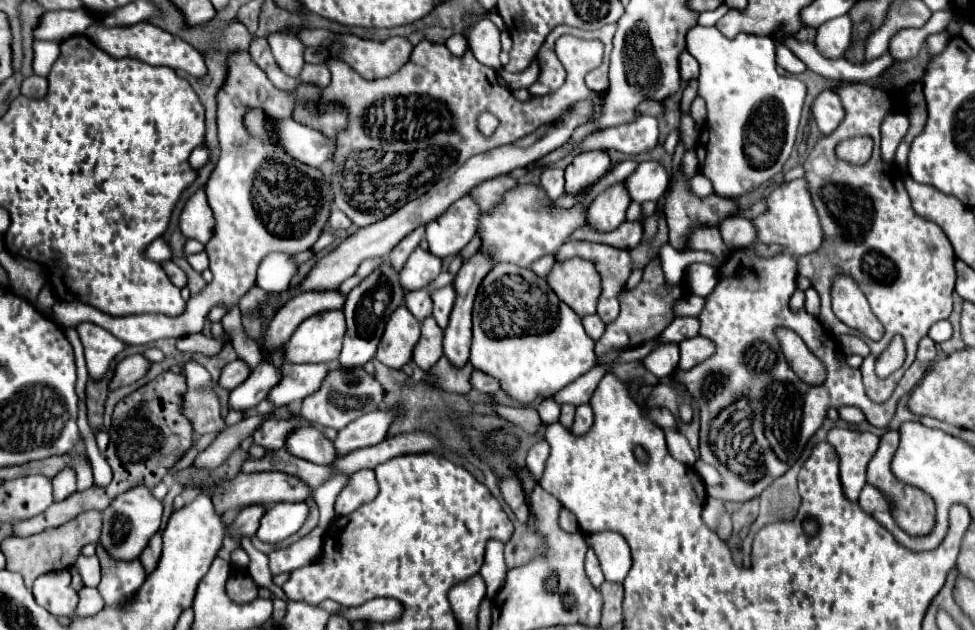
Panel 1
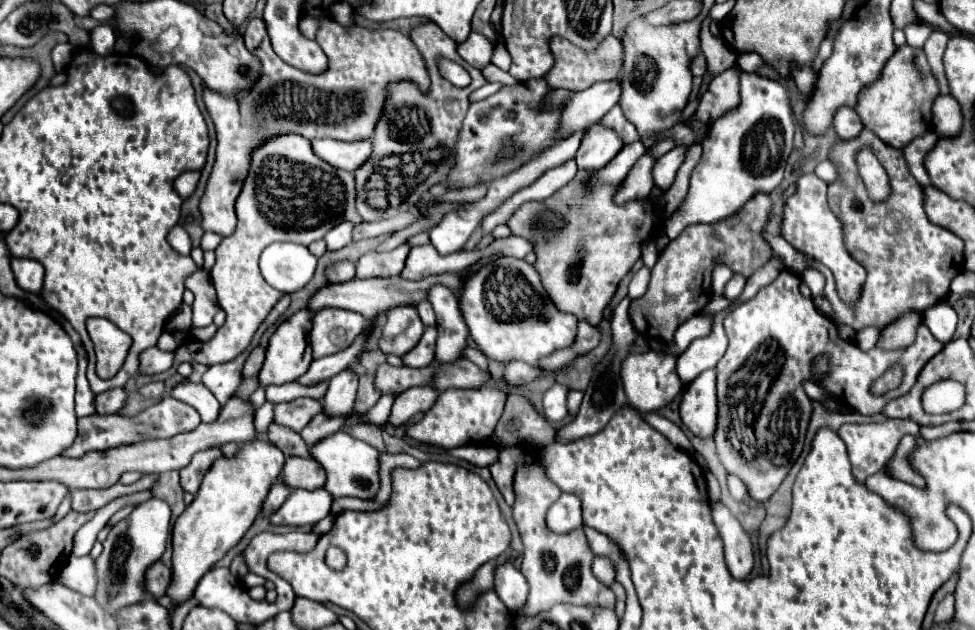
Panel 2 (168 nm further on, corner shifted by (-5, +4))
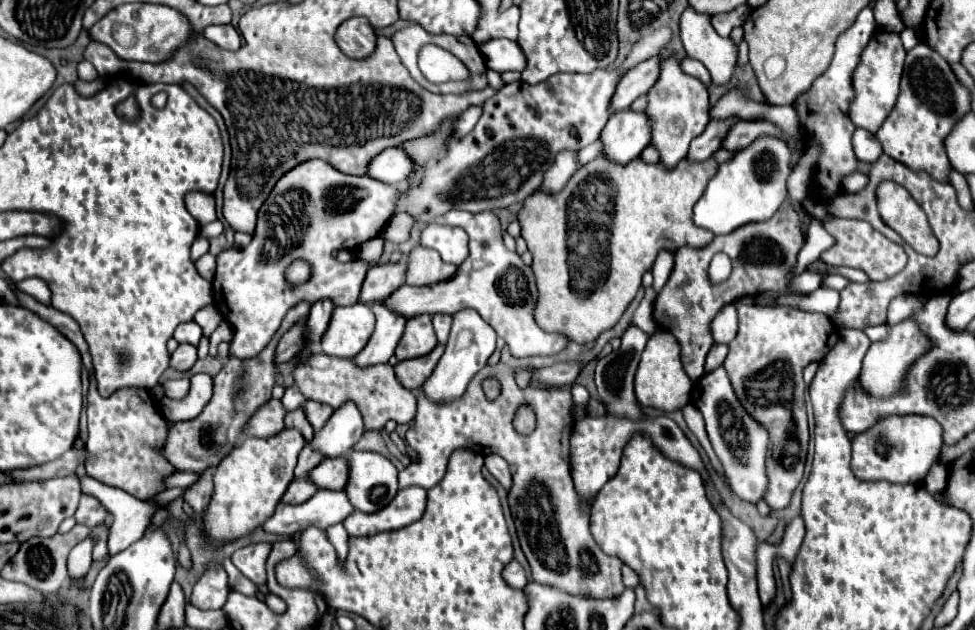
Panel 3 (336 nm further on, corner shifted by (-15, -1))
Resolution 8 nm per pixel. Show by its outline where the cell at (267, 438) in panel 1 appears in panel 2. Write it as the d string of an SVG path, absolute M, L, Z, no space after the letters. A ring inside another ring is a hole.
M297 398L287 404L275 406L275 422L293 428L295 432L301 432L317 412L321 412L321 402L313 398Z

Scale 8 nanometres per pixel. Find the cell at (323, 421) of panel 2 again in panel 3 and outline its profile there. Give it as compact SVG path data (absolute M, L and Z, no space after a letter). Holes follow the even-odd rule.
M305 447L305 449L299 453L299 463L297 463L297 467L295 467L295 477L307 477L309 469L315 467L315 465L319 465L321 461L323 461L323 455L321 455L321 453L317 453L317 451L311 449L311 447Z

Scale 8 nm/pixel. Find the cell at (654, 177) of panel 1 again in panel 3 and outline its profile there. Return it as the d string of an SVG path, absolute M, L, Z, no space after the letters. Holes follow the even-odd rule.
M729 119L729 121L711 121L707 125L707 129L699 137L695 137L691 141L687 159L695 161L695 163L709 159L711 153L719 149L719 141L721 141L723 133L727 133L727 129L731 127L731 123L735 123L735 119Z

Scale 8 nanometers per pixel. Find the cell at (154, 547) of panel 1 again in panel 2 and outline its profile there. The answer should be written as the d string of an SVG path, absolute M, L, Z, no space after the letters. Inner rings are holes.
M155 562L149 570L147 570L147 592L159 600L167 594L167 588L171 584L171 572L167 570L167 566L163 562Z

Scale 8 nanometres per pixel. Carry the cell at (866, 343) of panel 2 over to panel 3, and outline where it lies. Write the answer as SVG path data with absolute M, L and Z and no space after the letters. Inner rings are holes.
M883 323L883 325L877 325L877 327L870 326L865 329L865 333L871 341L883 341L889 335L889 325Z

